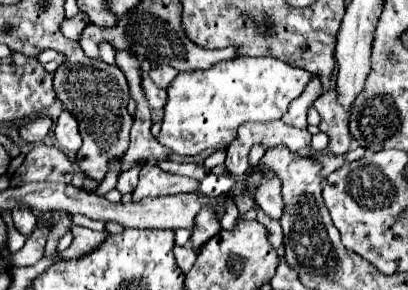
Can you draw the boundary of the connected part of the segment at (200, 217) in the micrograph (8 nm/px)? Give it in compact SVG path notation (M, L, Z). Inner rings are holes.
M200 210L200 214L196 214L196 226L192 228L192 238L190 238L194 250L198 250L218 232L220 232L220 220L216 218L216 214L212 214L212 210Z

